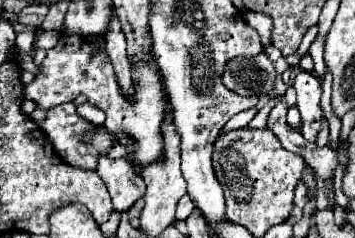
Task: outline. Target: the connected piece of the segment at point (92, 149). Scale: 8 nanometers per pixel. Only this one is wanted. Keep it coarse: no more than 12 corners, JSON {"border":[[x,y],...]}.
{"border":[[74,104],[44,110],[38,122],[64,162],[96,170],[112,146],[104,126]]}

